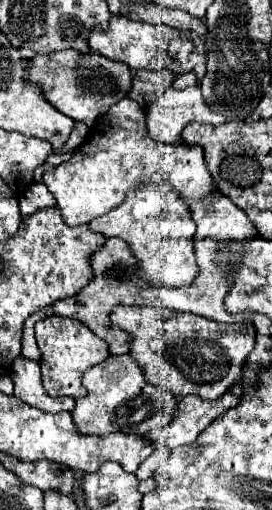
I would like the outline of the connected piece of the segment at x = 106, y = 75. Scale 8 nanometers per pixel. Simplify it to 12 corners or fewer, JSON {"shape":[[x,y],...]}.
{"shape":[[93,51],[33,57],[63,115],[93,127],[127,97],[131,69]]}

